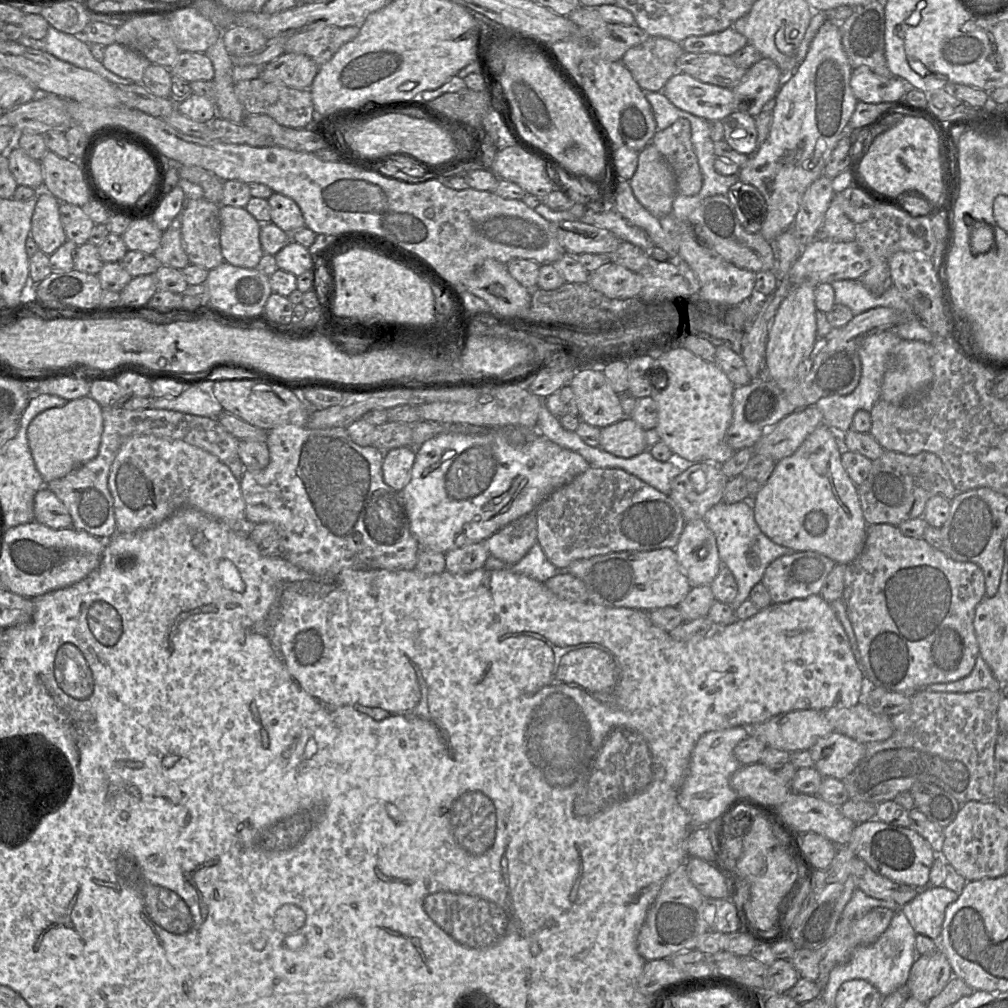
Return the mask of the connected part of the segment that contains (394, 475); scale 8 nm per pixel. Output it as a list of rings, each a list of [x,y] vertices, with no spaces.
[[[404,446],[384,452],[382,475],[384,482],[396,491],[402,491],[409,481],[416,449]]]

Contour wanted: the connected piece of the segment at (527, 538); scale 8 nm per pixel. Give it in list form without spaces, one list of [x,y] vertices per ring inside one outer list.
[[[535,512],[506,525],[482,543],[491,556],[509,564],[519,562],[537,543]]]

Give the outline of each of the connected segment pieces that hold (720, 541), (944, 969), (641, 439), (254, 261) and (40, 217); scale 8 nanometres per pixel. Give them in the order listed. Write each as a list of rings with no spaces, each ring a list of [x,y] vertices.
[[[750,500],[733,504],[717,503],[704,514],[703,520],[715,535],[722,565],[730,569],[736,580],[738,593],[734,601],[729,604],[735,611],[748,599],[751,589],[761,582],[766,568],[772,561],[795,552],[790,548],[775,544],[763,534],[754,519]]]
[[[941,950],[934,954],[917,955],[905,989],[909,996],[928,1003],[943,990],[952,976],[951,966]]]
[[[631,417],[601,428],[599,447],[621,458],[631,458],[649,449],[645,430]]]
[[[220,205],[220,245],[224,261],[256,268],[264,252],[260,243],[261,223],[245,207]]]
[[[40,190],[31,222],[30,235],[39,250],[50,256],[67,241],[60,214],[60,201],[49,192]]]

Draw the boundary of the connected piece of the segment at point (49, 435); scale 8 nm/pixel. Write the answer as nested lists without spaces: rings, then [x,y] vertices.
[[[89,396],[68,401],[63,407],[47,409],[37,415],[28,427],[27,438],[44,485],[93,459],[98,454],[102,433],[101,406]]]

